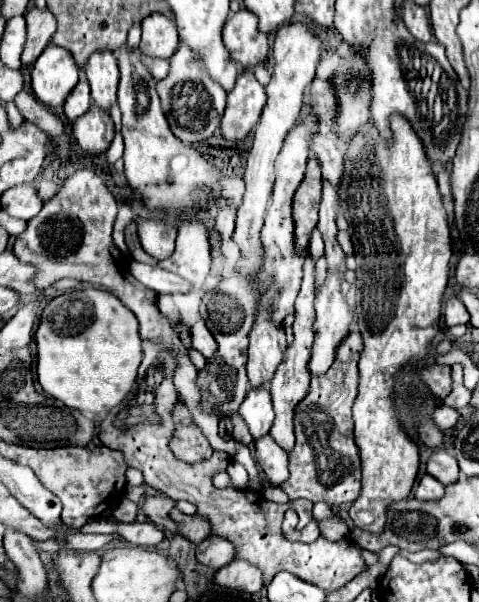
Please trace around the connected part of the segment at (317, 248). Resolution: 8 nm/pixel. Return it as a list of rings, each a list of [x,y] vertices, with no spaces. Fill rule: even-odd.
[[[318,229],[312,231],[312,237],[310,237],[310,245],[308,245],[308,249],[310,249],[312,259],[314,259],[314,263],[316,263],[316,261],[322,257],[322,253],[324,253],[324,241],[322,241],[322,235],[320,235]]]

